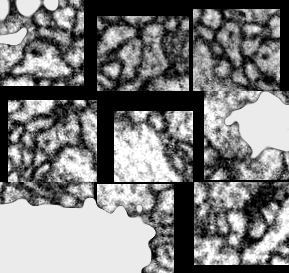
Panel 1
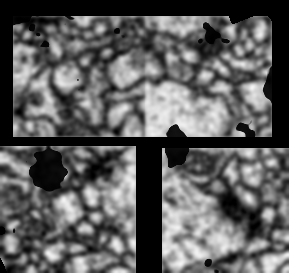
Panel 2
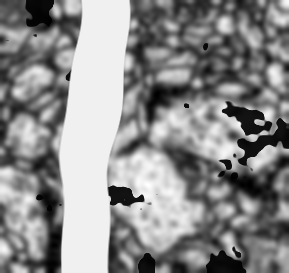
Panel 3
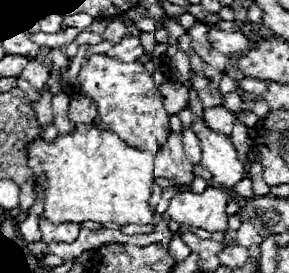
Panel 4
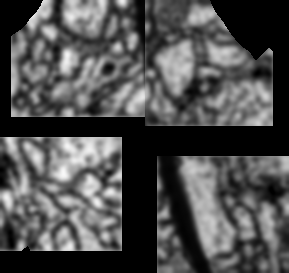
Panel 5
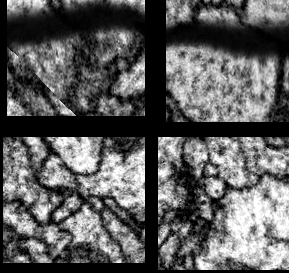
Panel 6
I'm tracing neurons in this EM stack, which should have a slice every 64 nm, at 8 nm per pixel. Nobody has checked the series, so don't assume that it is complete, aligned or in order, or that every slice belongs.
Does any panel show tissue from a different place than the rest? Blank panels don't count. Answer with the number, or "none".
6

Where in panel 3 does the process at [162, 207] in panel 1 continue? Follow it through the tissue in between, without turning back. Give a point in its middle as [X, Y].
[224, 210]

